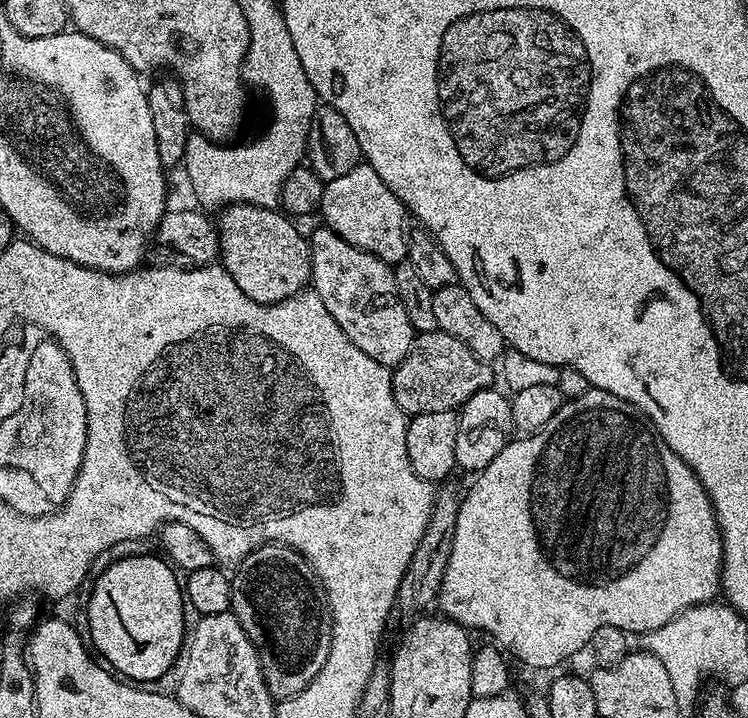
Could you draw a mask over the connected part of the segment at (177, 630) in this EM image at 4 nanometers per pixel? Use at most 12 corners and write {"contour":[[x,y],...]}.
{"contour":[[124,556],[86,601],[91,647],[128,682],[186,644],[177,569]]}

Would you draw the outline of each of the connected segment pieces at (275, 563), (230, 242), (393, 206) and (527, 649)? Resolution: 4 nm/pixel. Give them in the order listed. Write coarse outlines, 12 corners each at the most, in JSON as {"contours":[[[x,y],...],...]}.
{"contours":[[[263,544],[235,565],[230,610],[273,701],[332,649],[307,558]],[[230,204],[219,263],[259,304],[312,279],[309,237],[283,211]],[[368,163],[327,181],[318,212],[346,243],[406,260],[404,203]],[[589,387],[463,493],[438,608],[528,668],[717,599],[702,482]]]}

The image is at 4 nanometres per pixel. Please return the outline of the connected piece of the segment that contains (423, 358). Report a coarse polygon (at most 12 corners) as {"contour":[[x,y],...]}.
{"contour":[[417,333],[393,369],[405,415],[459,409],[496,372],[453,335]]}

